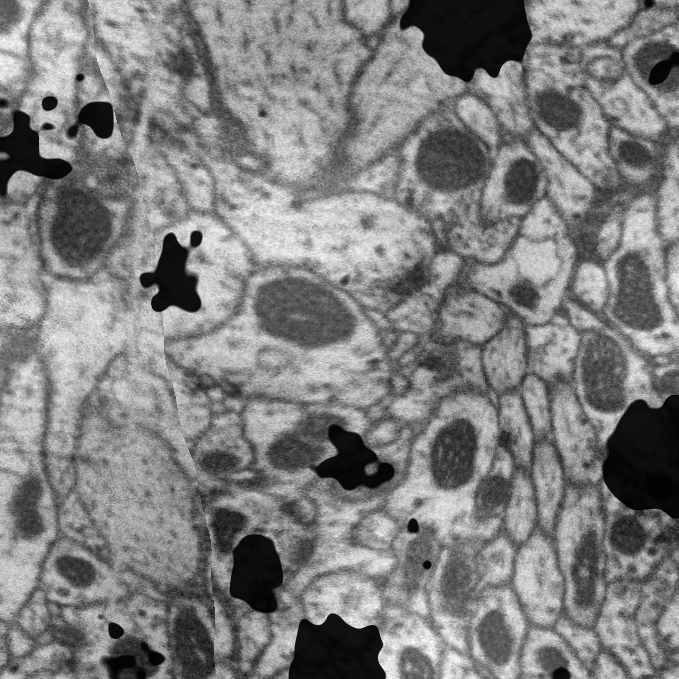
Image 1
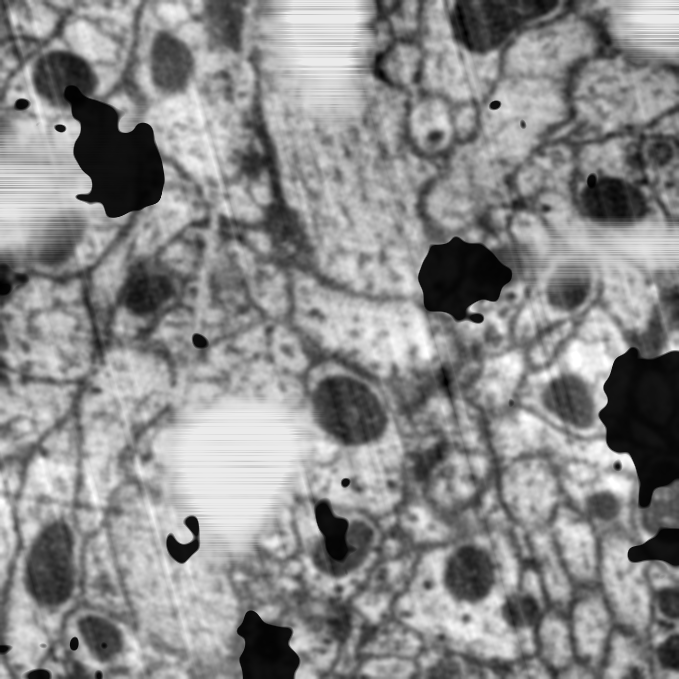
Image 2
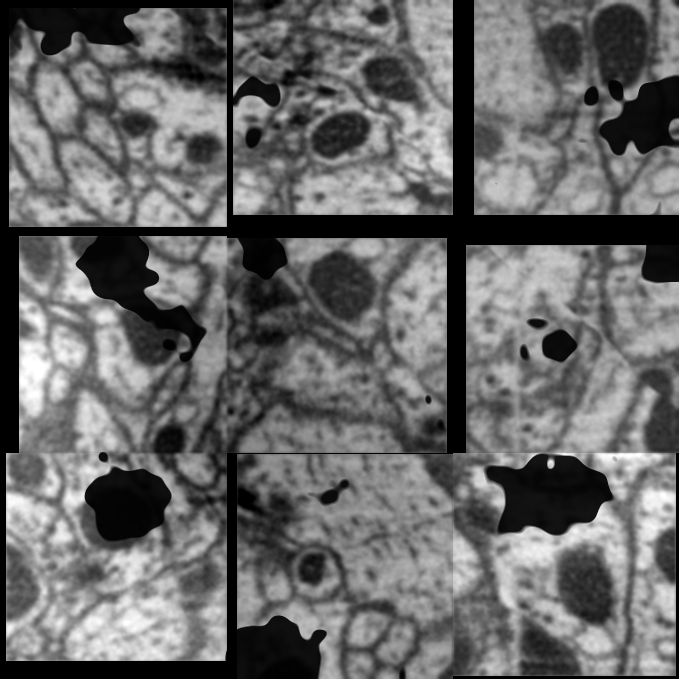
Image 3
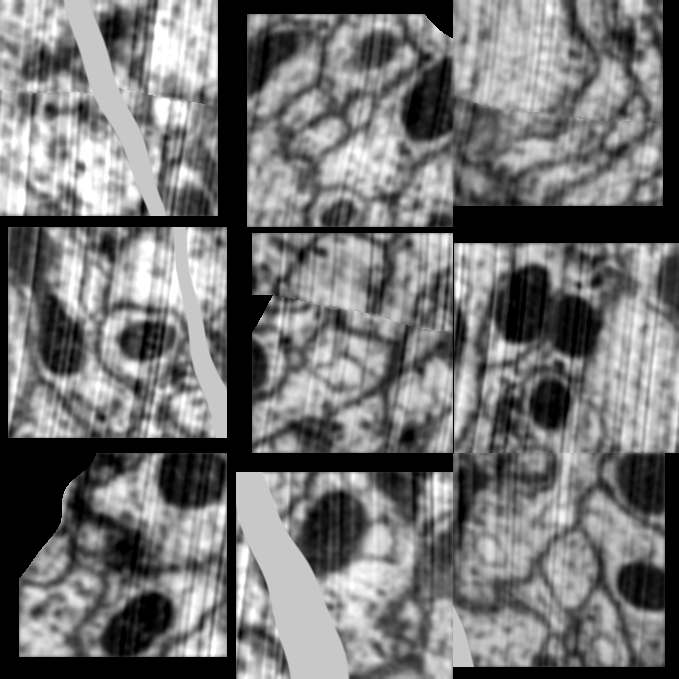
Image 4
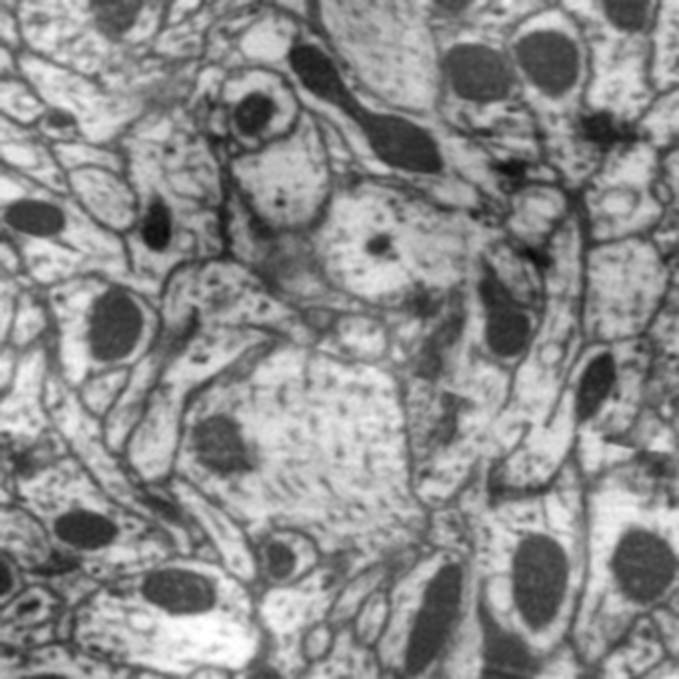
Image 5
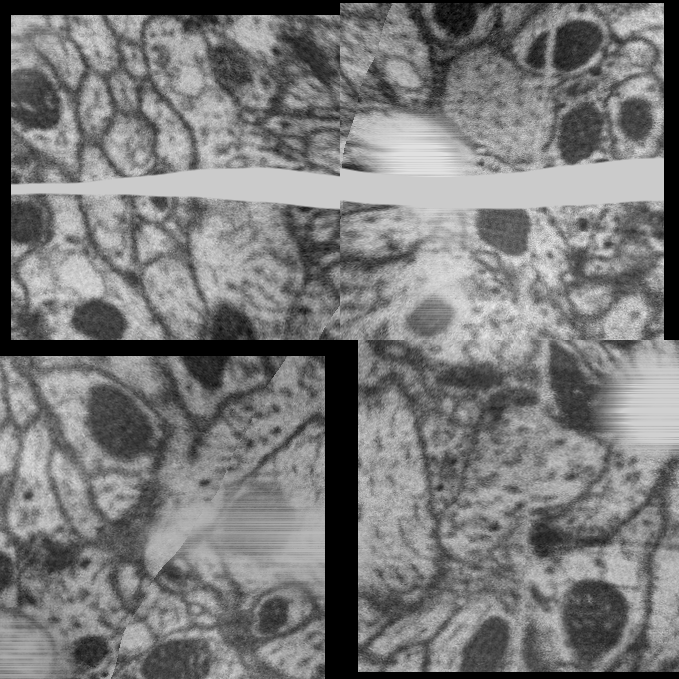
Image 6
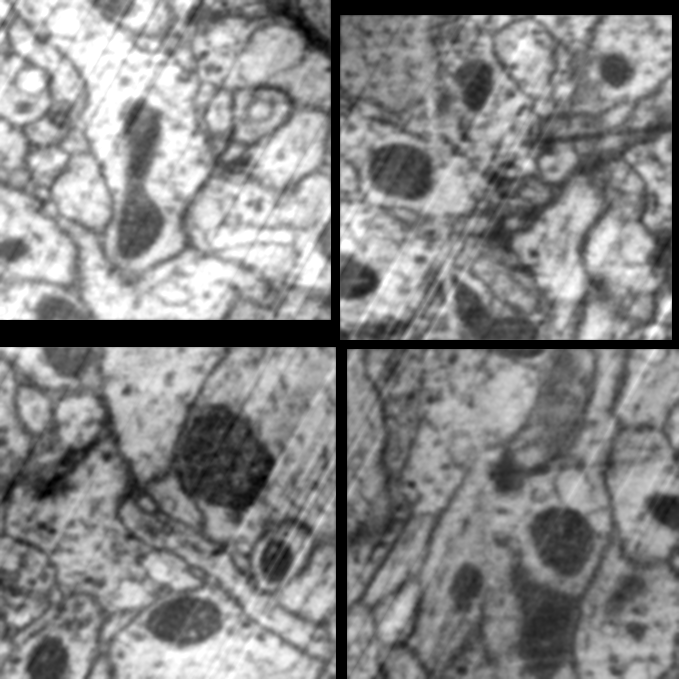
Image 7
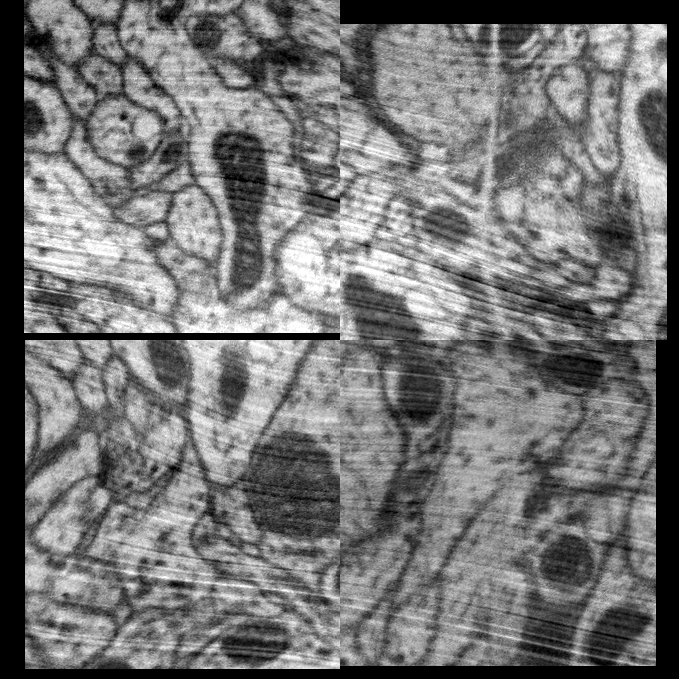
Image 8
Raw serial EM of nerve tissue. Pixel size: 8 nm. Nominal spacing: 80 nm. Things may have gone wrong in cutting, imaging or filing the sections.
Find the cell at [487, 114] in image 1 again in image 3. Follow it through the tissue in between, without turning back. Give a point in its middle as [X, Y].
[190, 457]

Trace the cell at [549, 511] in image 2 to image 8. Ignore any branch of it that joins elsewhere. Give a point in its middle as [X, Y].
[193, 219]

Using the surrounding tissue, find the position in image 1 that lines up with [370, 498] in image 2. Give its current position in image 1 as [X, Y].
[348, 396]

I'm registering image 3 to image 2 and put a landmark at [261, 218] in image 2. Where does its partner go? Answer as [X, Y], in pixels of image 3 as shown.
[453, 469]

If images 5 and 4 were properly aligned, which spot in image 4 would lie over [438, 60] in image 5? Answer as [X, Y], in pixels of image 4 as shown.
[592, 350]

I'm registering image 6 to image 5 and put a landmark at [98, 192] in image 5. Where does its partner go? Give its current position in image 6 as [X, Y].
[169, 300]

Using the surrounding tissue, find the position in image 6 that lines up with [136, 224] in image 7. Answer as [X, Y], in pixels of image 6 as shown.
[230, 335]

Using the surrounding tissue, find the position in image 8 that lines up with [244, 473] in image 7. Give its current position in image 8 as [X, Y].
[314, 506]

